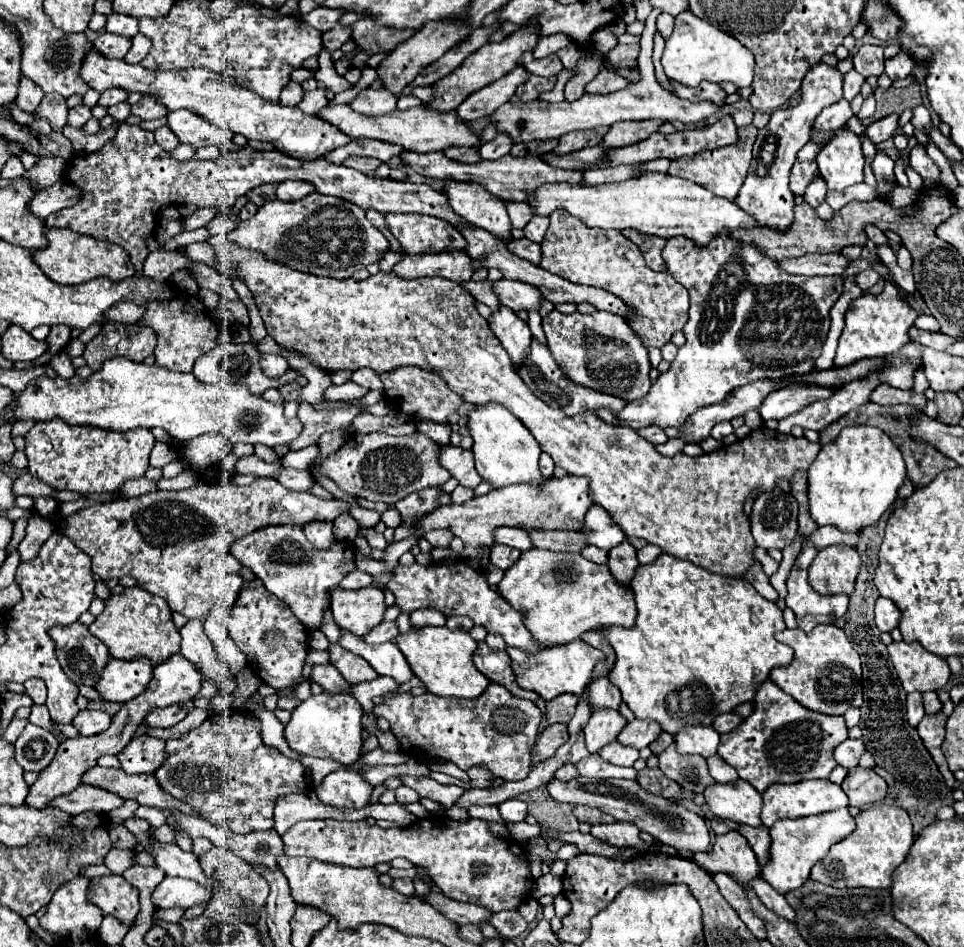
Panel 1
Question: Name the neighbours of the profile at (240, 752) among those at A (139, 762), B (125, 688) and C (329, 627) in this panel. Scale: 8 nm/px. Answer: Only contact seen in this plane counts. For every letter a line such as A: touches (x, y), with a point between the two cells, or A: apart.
A: touches (165, 757)
B: apart
C: apart

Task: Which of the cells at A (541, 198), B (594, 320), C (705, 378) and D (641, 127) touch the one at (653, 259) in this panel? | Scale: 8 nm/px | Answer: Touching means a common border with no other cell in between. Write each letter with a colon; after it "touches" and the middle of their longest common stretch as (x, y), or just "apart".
A: touches (645, 233)
B: apart
C: touches (662, 256)
D: apart

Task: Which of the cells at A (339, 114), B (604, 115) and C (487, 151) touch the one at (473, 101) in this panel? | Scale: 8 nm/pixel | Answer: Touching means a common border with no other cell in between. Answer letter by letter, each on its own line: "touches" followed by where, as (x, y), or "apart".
A: touches (459, 117)
B: touches (497, 107)
C: apart

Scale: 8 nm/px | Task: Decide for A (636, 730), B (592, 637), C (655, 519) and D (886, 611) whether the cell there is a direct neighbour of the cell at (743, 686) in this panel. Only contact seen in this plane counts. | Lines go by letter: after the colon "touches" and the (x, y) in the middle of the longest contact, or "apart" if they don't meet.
A: touches (652, 720)
B: touches (612, 648)
C: touches (701, 566)
D: apart

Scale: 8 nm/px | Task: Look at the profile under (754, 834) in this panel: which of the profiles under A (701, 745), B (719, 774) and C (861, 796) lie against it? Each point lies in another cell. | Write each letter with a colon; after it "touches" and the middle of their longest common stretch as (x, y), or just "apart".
A: apart
B: apart
C: apart

